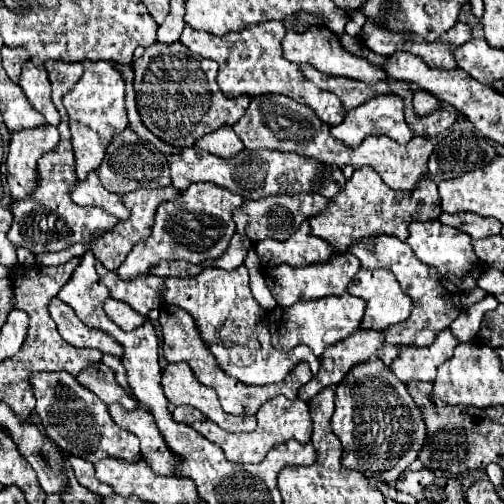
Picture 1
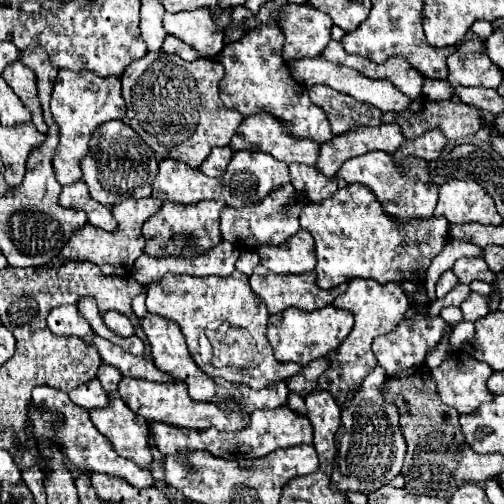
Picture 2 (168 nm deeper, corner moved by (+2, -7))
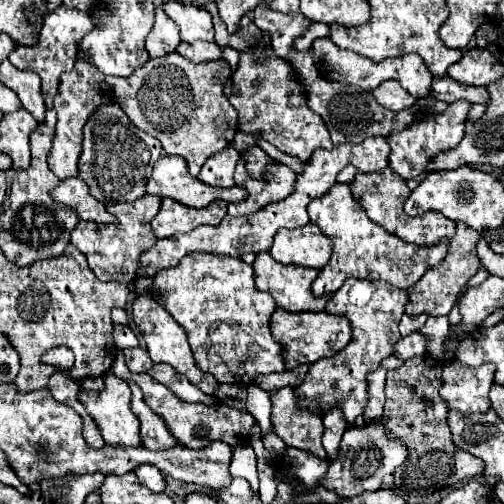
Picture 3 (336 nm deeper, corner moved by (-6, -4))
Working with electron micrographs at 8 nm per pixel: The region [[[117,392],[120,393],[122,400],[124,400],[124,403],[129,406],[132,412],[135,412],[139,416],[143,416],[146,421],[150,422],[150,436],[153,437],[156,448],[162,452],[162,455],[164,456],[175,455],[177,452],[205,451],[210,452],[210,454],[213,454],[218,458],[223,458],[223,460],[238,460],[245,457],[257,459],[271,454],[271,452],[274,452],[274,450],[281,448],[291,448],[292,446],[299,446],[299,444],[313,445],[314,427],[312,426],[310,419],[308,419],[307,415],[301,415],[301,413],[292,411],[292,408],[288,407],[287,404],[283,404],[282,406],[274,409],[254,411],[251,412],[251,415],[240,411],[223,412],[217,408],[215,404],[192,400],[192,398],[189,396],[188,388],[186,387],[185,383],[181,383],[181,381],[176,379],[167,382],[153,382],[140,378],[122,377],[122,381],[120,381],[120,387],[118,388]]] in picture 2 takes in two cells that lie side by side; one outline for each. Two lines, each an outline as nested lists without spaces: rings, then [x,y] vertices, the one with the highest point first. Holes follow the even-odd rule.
[[[122,377],[117,392],[132,412],[143,416],[148,422],[165,422],[176,427],[191,429],[216,427],[221,431],[238,431],[246,428],[250,422],[251,415],[244,412],[223,412],[215,404],[192,400],[185,383],[176,379],[153,382],[140,378]]]
[[[287,404],[278,408],[251,412],[250,422],[246,428],[238,431],[221,431],[216,427],[191,429],[150,422],[150,436],[162,455],[175,455],[177,452],[205,451],[223,460],[238,460],[245,457],[260,458],[281,448],[291,448],[299,444],[313,445],[314,427],[307,415],[292,411]]]

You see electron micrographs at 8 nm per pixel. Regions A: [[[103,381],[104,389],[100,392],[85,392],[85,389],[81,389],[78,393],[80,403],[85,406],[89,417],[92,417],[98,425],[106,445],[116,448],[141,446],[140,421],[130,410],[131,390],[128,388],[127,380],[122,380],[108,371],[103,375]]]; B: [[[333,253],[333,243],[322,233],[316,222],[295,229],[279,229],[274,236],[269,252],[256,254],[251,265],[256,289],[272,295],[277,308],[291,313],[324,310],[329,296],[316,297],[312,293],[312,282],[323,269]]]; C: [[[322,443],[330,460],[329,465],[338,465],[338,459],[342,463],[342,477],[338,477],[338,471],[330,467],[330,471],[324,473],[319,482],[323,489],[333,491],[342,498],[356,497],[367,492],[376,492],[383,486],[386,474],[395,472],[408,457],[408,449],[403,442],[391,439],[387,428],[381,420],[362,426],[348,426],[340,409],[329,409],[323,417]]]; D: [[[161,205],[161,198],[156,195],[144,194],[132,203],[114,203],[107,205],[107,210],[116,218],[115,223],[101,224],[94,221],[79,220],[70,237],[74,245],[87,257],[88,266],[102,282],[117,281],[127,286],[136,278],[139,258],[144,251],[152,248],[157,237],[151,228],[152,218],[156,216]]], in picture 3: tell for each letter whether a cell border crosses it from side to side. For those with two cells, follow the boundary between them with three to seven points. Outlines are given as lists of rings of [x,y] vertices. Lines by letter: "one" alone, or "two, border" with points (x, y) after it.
A: one
B: two, border (269, 251), (281, 263), (300, 264), (318, 270)
C: two, border (348, 426), (343, 431), (339, 440), (336, 455), (330, 461)
D: one

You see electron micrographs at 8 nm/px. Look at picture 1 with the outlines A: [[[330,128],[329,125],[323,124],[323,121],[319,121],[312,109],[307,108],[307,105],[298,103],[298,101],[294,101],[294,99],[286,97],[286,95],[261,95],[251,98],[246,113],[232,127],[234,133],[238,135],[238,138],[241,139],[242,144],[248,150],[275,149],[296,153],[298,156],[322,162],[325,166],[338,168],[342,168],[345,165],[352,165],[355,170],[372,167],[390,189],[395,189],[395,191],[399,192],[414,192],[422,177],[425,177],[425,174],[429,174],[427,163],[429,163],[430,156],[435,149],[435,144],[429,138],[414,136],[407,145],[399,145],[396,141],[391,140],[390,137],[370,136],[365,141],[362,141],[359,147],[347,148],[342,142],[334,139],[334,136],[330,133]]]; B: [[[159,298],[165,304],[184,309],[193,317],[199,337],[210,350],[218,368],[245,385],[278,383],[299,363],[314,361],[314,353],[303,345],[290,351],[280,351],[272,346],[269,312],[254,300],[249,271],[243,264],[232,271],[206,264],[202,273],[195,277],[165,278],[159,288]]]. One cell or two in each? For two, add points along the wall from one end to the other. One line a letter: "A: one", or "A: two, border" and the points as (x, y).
A: one
B: one

